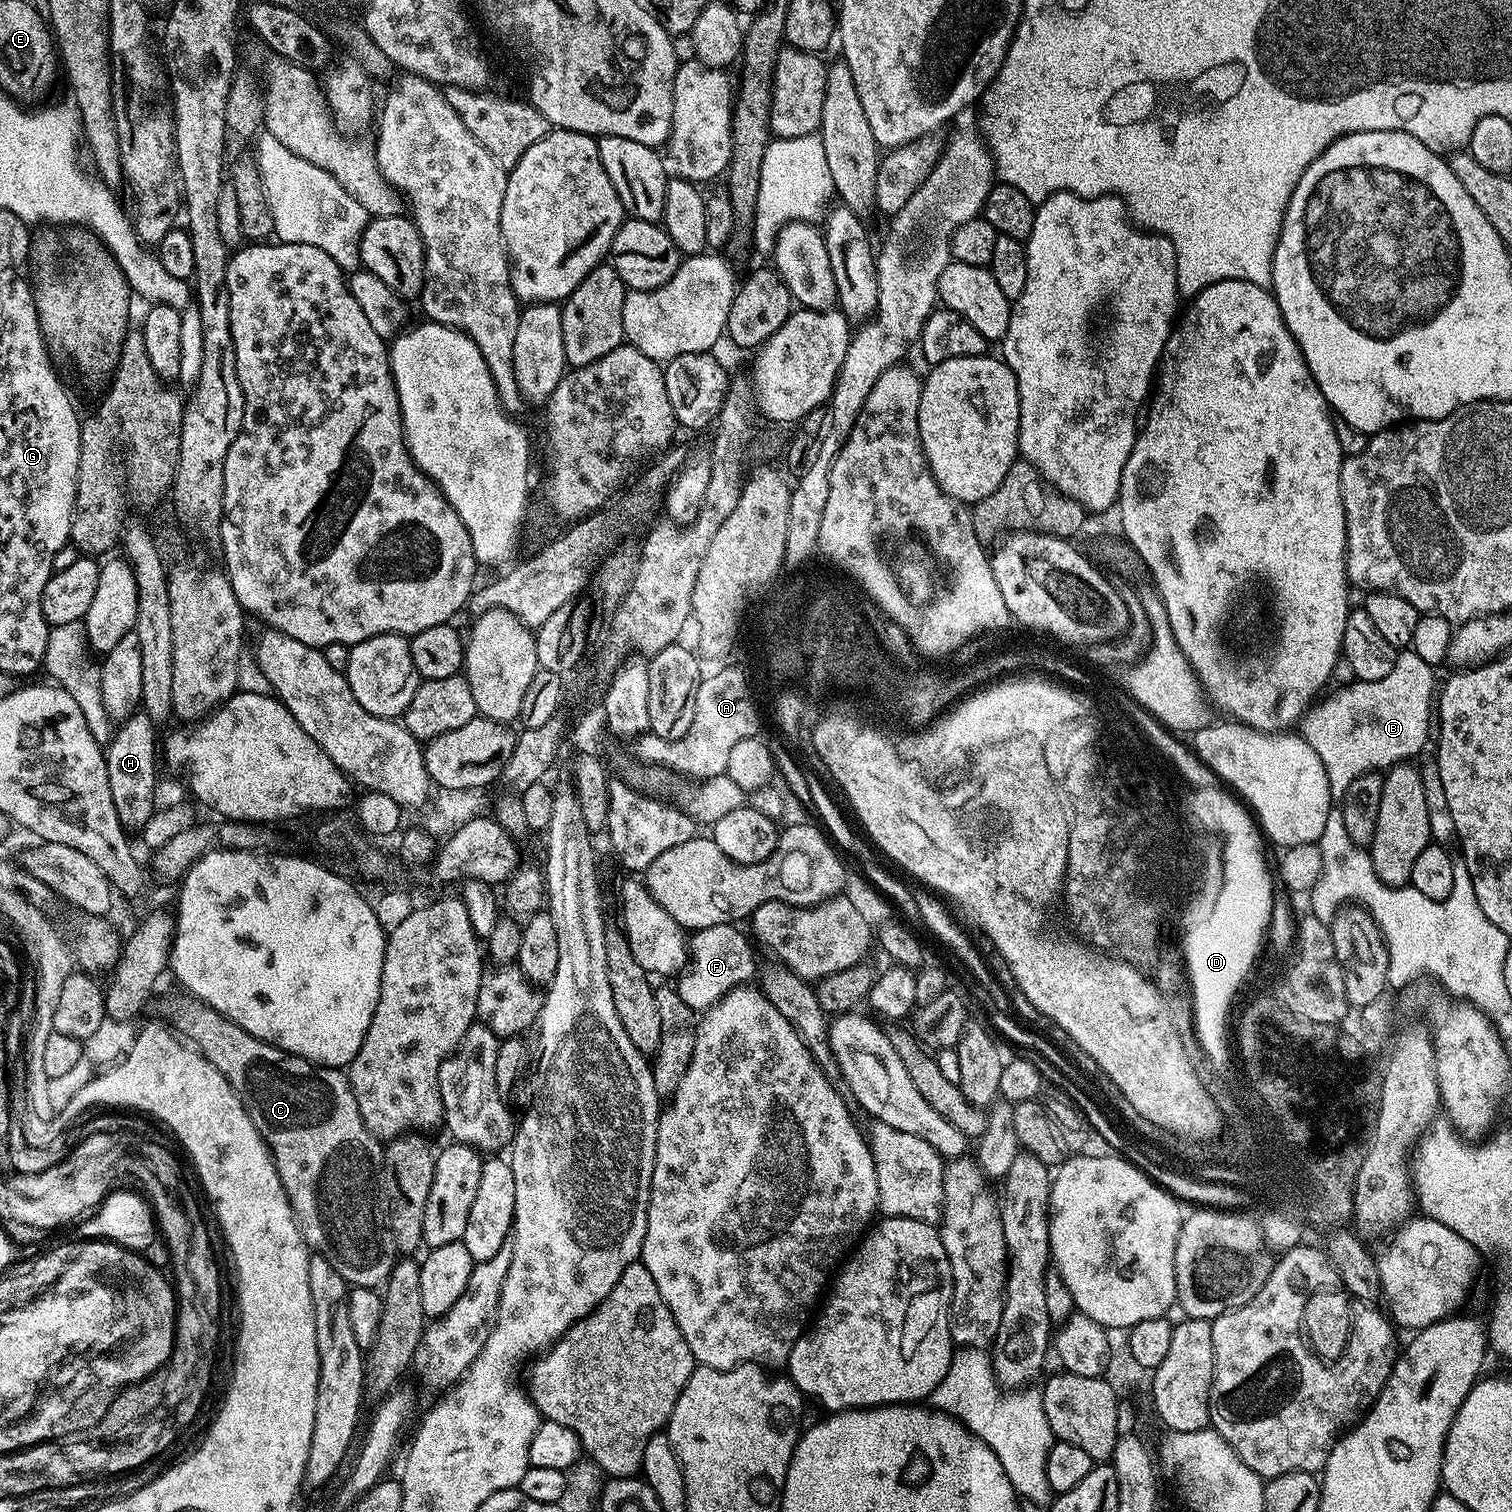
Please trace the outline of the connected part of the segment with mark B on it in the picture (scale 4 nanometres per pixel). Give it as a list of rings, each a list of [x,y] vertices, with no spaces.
[[[1411,650],[1399,653],[1394,662],[1394,670],[1390,670],[1388,678],[1378,678],[1374,682],[1356,680],[1349,688],[1336,692],[1334,701],[1340,704],[1336,708],[1330,702],[1324,705],[1308,722],[1305,739],[1313,750],[1322,758],[1322,766],[1326,766],[1326,778],[1330,782],[1330,794],[1333,801],[1343,801],[1355,788],[1357,781],[1365,779],[1369,774],[1387,770],[1394,764],[1411,761],[1428,744],[1428,735],[1434,732],[1434,697],[1438,692],[1438,680],[1433,665],[1422,662],[1418,654]]]

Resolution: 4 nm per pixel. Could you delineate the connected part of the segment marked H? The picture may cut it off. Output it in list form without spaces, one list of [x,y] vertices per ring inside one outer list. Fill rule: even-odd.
[[[138,710],[123,721],[119,728],[120,730],[115,734],[110,746],[107,745],[105,749],[109,786],[119,821],[128,828],[134,823],[134,828],[139,830],[156,811],[156,805],[154,805],[156,800],[156,756],[158,760],[158,736],[156,740],[154,730],[156,724],[143,710]]]

